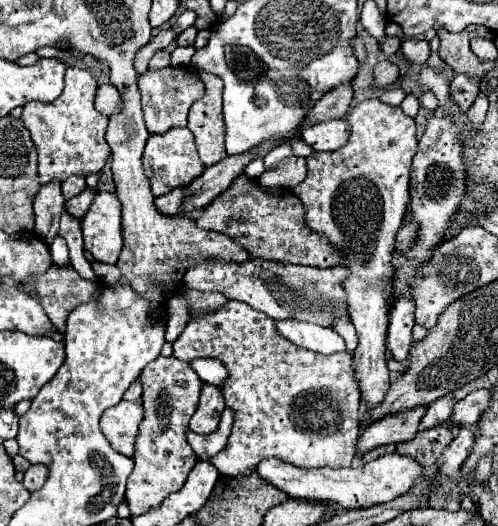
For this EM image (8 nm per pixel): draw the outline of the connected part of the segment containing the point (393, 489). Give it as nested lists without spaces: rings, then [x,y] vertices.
[[[384,455],[378,457],[376,461],[366,463],[364,467],[344,467],[344,469],[300,469],[292,467],[280,459],[266,457],[264,461],[258,463],[256,471],[258,475],[272,483],[276,489],[284,491],[290,499],[316,499],[316,501],[328,501],[336,503],[342,509],[366,509],[372,505],[388,503],[404,493],[414,485],[414,479],[422,473],[422,465],[416,463],[410,457],[402,455]]]

